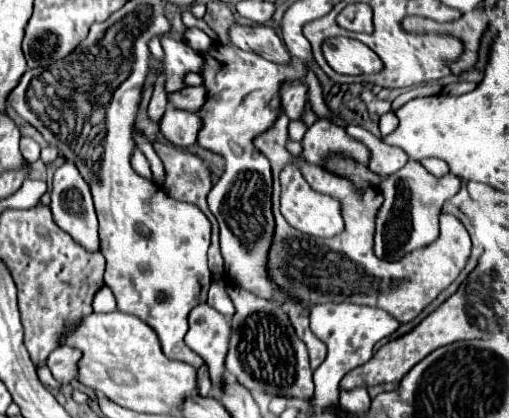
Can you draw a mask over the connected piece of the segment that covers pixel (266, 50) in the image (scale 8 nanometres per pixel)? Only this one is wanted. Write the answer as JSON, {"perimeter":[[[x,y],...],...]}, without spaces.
{"perimeter":[[[235,23],[229,35],[231,35],[231,43],[239,49],[257,53],[273,63],[287,63],[287,49],[273,27]]]}

